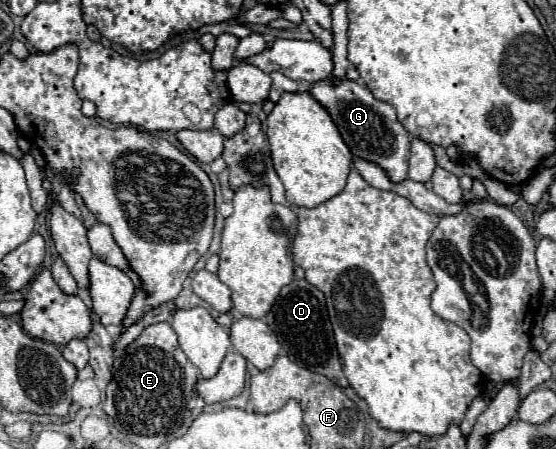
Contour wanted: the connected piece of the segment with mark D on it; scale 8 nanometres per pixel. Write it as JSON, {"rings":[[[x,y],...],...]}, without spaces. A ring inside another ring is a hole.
{"rings":[[[296,279],[292,283],[288,283],[286,287],[282,287],[276,303],[272,305],[270,313],[266,315],[266,323],[276,333],[282,349],[286,351],[286,355],[292,361],[296,361],[296,365],[300,365],[312,373],[320,373],[340,387],[348,385],[348,381],[342,373],[342,367],[340,367],[340,357],[338,357],[336,345],[334,345],[334,335],[332,335],[332,325],[328,321],[324,295],[316,287],[312,287],[304,279],[300,279],[300,281]]]}

